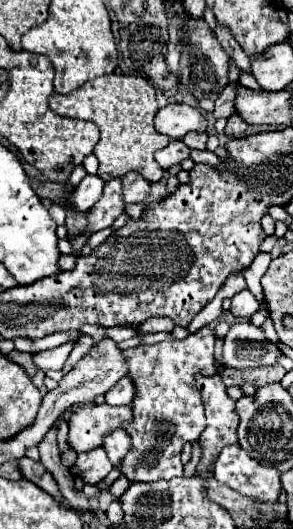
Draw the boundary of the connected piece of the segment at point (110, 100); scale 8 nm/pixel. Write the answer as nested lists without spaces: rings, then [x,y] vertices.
[[[107,74],[91,80],[77,92],[61,96],[57,92],[49,98],[49,108],[65,118],[91,120],[101,130],[101,140],[95,146],[95,156],[99,160],[99,178],[109,182],[113,178],[123,178],[127,172],[139,172],[147,182],[155,184],[163,178],[163,170],[155,164],[155,150],[169,144],[167,136],[157,134],[153,128],[153,118],[159,110],[155,98],[155,86],[139,75]]]

